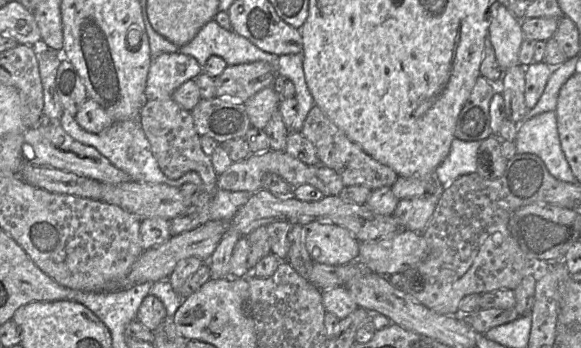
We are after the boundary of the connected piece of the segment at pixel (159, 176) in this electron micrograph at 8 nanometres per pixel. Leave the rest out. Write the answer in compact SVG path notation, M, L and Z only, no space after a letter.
M64 109L59 124L76 141L96 148L115 167L126 172L132 178L132 181L147 184L167 184L179 188L185 183L194 183L198 186L203 184L200 175L195 171L189 171L178 179L170 179L162 172L153 154L150 142L143 131L140 114L135 119L115 121L109 128L100 133L90 133L85 131L77 123L75 117Z

